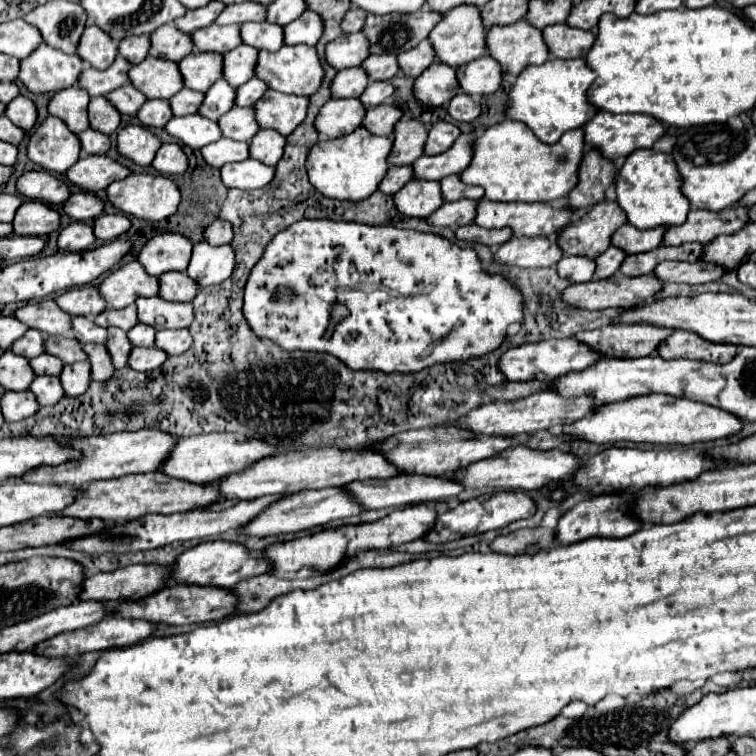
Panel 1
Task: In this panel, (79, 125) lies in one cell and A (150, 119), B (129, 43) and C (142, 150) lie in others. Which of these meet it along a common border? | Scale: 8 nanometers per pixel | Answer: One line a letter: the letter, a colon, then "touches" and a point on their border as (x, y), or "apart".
A: apart
B: apart
C: apart

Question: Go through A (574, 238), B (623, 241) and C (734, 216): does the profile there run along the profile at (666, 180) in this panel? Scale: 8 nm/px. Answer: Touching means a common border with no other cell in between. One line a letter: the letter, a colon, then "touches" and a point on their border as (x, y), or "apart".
A: touches (622, 210)
B: touches (646, 228)
C: touches (681, 222)

